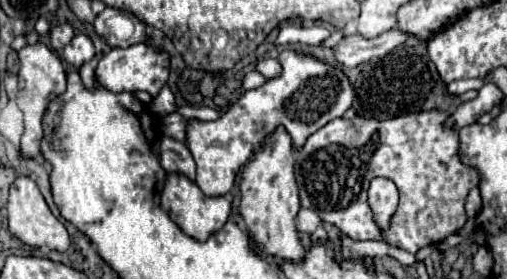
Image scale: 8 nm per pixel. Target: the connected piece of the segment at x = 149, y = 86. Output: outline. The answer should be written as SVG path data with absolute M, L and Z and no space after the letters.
M137 43L127 49L111 49L109 53L105 53L95 69L95 79L101 87L105 87L107 91L113 91L113 93L147 91L147 93L151 93L151 97L157 97L157 93L161 91L161 87L167 83L167 77L169 77L167 65L169 65L167 53L157 51L151 45Z

